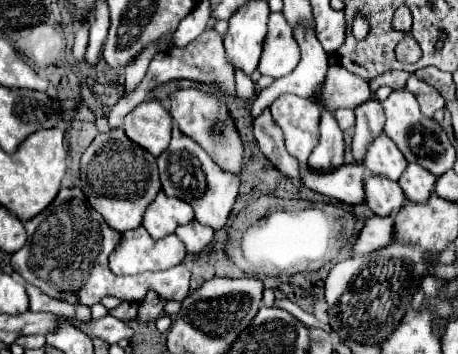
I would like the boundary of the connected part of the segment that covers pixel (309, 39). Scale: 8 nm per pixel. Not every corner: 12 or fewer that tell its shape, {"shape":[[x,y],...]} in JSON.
{"shape":[[313,28],[293,36],[301,62],[259,92],[253,116],[285,92],[315,100],[327,72],[325,50]]}

